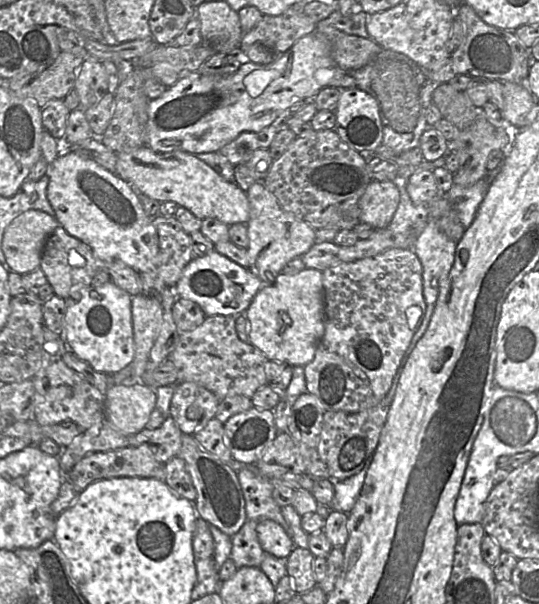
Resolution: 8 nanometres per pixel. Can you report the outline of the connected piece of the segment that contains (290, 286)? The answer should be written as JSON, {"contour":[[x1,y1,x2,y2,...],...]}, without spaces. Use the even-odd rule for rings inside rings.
{"contour":[[305,268,294,275,280,273,272,284,257,292,248,307,248,334,251,344,262,351,269,361,304,367,313,360,316,349,324,335,324,318,322,272,313,268]]}

